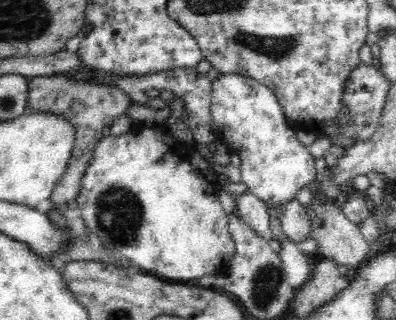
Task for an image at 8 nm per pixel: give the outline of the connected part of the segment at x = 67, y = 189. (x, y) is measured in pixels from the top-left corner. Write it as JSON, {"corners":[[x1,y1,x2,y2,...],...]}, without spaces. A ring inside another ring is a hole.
{"corners":[[35,76,30,78,30,95,27,99,25,112,56,112,64,115,77,128,75,151,71,157,71,165,75,161,75,171,67,171,59,181,59,187,51,195,50,200,55,204,68,204,76,201,79,194,79,179,83,178,83,167,88,167,96,144,103,139,113,120,122,116,134,101,122,89,115,86,85,85,85,83,66,81,64,77]]}

